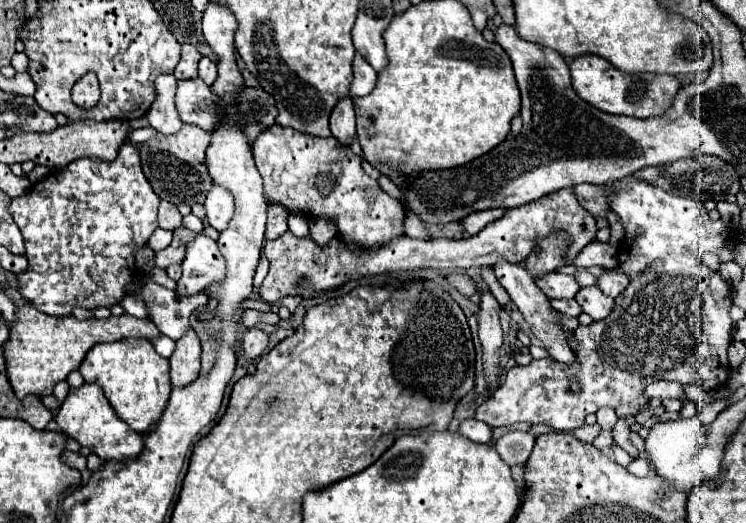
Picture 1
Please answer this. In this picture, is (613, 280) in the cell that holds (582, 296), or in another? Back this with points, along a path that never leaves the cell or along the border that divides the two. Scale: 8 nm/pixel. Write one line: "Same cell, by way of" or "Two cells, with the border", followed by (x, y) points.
Two cells, with the border (595, 285), (595, 288), (600, 289), (602, 293), (605, 293), (606, 295), (615, 298)

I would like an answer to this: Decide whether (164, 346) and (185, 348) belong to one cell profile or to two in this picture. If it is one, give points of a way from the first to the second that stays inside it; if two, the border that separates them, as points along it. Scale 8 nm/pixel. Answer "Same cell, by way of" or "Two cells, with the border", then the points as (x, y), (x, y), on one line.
Two cells, with the border (170, 360), (170, 357), (172, 357), (172, 355), (174, 354), (176, 348), (176, 342)

